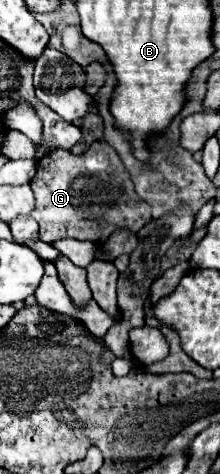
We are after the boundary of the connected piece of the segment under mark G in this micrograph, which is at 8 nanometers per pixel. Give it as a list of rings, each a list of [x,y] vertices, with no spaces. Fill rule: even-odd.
[[[93,142],[83,156],[67,150],[51,150],[37,162],[37,174],[29,184],[37,202],[31,216],[39,224],[43,242],[75,238],[103,246],[115,230],[137,232],[151,220],[149,204],[135,194],[121,158],[105,142]]]

